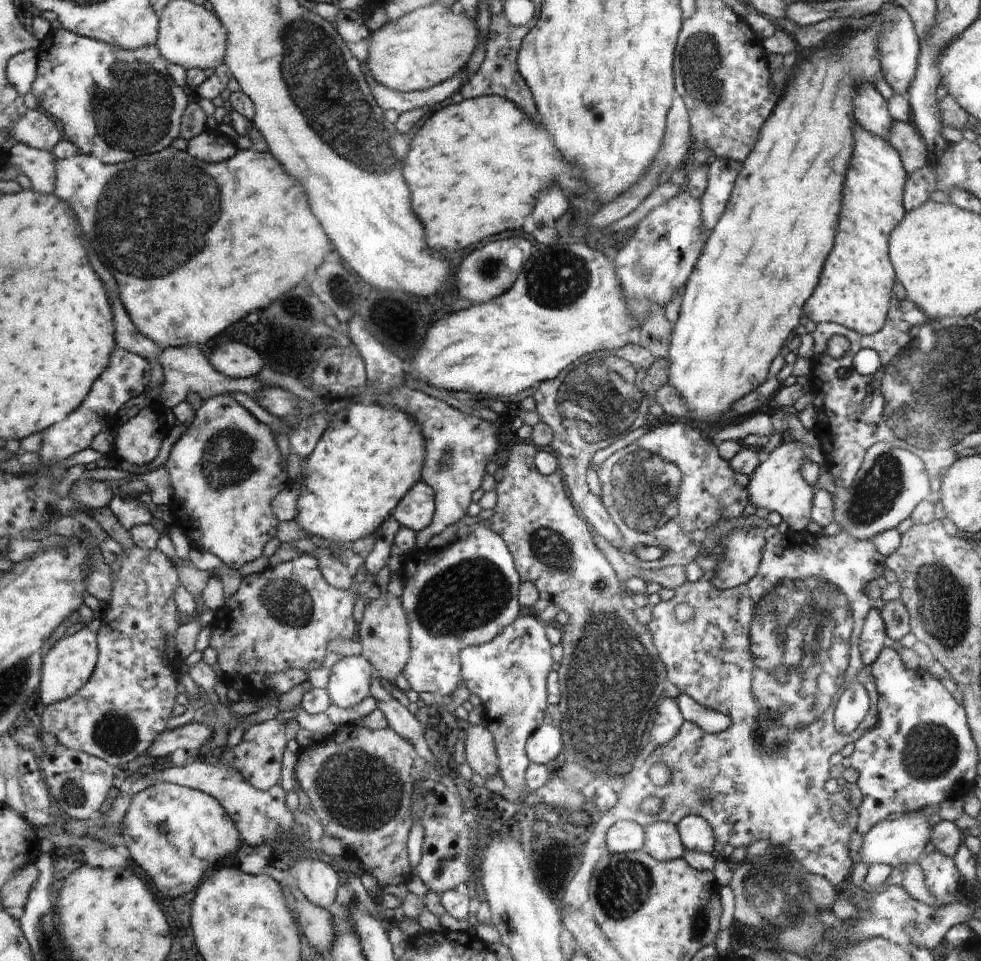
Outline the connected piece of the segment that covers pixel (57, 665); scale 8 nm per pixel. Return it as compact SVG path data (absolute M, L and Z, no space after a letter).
M82 627L66 634L45 658L43 683L40 690L46 708L50 704L75 696L82 688L87 687L99 667L100 654L100 631L95 632Z

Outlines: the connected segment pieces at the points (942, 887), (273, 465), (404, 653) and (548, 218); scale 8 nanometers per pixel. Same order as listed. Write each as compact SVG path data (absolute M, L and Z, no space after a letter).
M935 850L933 854L924 855L919 865L926 874L926 886L934 894L937 904L946 906L952 903L961 873L953 857Z
M234 396L208 398L208 402L198 410L194 424L187 429L184 438L173 447L165 465L152 473L167 471L174 482L173 525L180 528L193 546L217 555L225 566L239 569L246 562L261 557L264 544L276 536L278 520L270 508L270 502L284 490L284 486L289 486L287 464L282 460L270 427L244 410Z
M390 592L381 594L378 599L371 599L364 605L364 619L360 622L359 637L362 645L362 657L366 657L374 666L374 673L387 680L394 687L394 678L406 670L411 656L410 622L407 621L407 612L402 608L400 600Z
M552 184L539 194L536 202L536 210L532 212L532 227L541 227L548 224L555 224L556 220L564 217L569 209L569 201L558 188Z

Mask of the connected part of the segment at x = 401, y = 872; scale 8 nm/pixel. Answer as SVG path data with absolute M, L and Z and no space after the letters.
M348 723L323 739L301 748L293 775L308 796L324 834L340 840L346 857L358 860L364 872L376 878L380 889L406 885L410 876L406 850L412 826L410 788L414 782L425 779L440 781L440 774L427 759L416 754L411 742L389 726L371 730Z

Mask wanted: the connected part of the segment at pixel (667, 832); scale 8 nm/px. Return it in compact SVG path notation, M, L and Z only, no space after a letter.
M658 820L656 823L646 824L644 832L647 833L647 844L644 844L643 852L658 861L682 859L685 847L682 845L676 825Z

